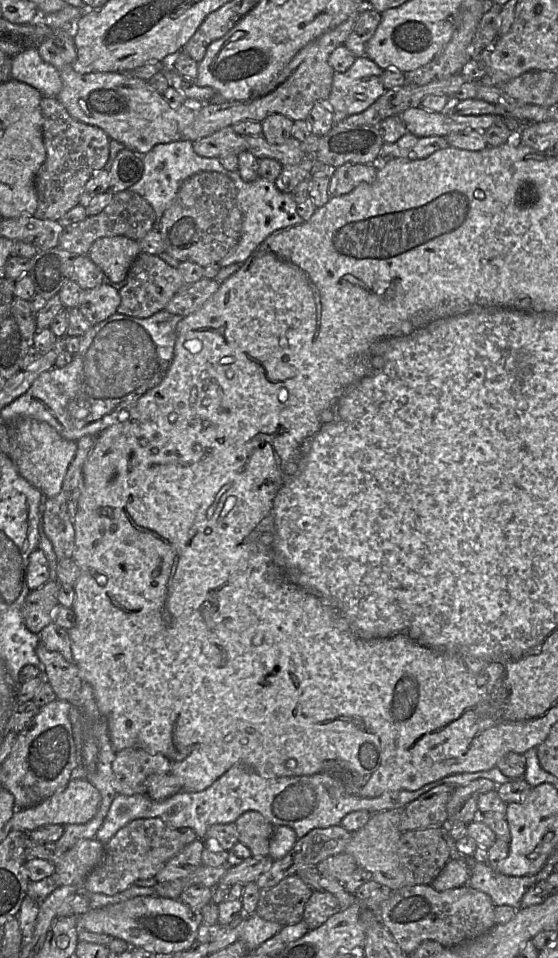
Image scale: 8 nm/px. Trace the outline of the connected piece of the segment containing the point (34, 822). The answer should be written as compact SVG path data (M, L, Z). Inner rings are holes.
M73 777L68 784L51 797L36 806L26 809L15 809L11 819L5 826L5 832L26 832L50 824L85 824L97 813L101 803L101 794L87 780Z

